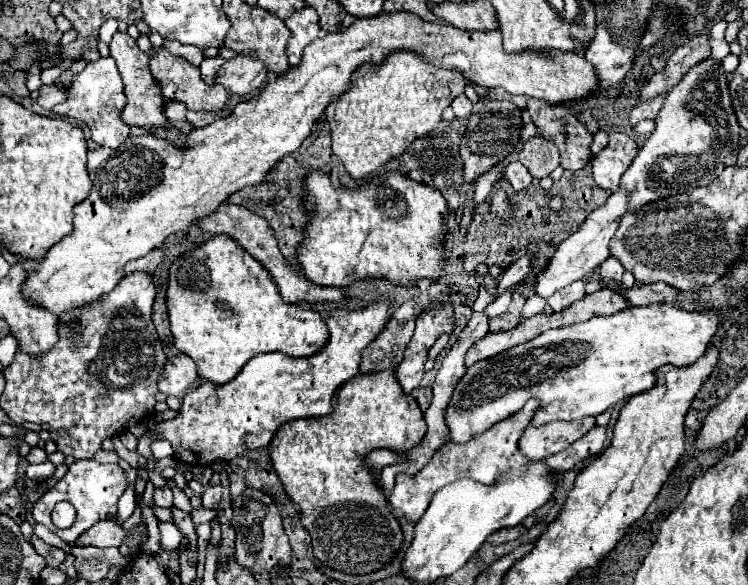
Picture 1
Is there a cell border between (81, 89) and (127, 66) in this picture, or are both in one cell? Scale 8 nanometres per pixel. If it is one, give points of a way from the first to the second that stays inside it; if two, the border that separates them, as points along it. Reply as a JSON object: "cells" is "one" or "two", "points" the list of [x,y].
{"cells":"two","points":[[110,56],[117,64],[127,98],[127,104],[122,110],[122,118],[131,127]]}

